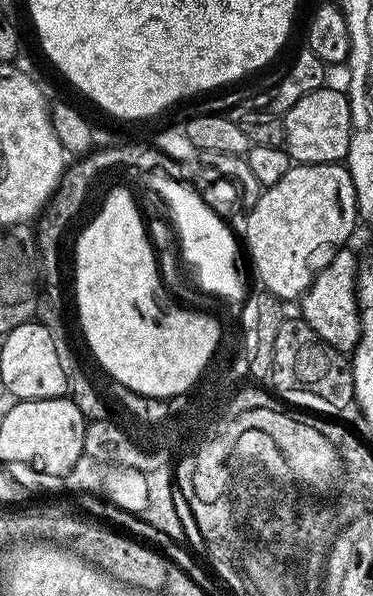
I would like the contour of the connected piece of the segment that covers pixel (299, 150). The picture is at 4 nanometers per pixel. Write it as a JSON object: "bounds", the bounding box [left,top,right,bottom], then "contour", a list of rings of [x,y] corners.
{"bounds":[282,84,350,166],"contour":[[[325,84],[320,90],[310,92],[310,96],[302,96],[294,108],[282,115],[284,119],[284,149],[288,151],[293,163],[301,166],[317,166],[318,164],[340,164],[348,157],[350,148],[350,104],[347,93],[343,89],[331,90]]]}

